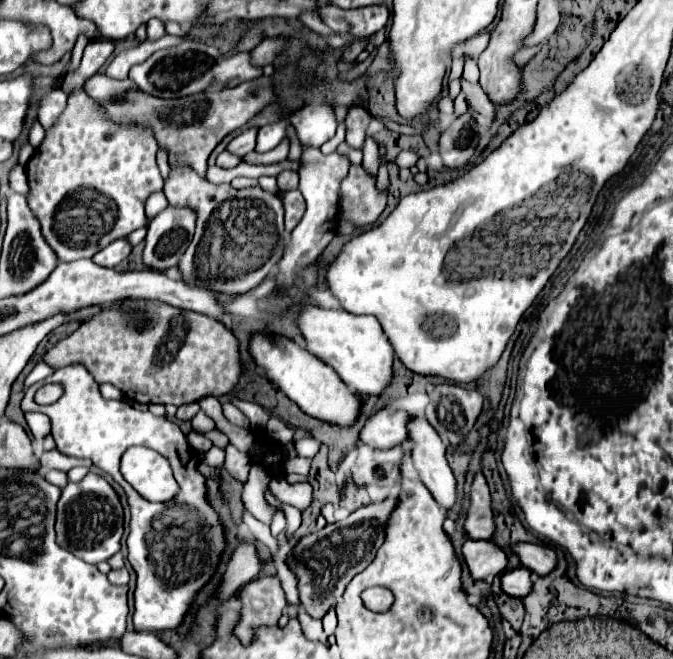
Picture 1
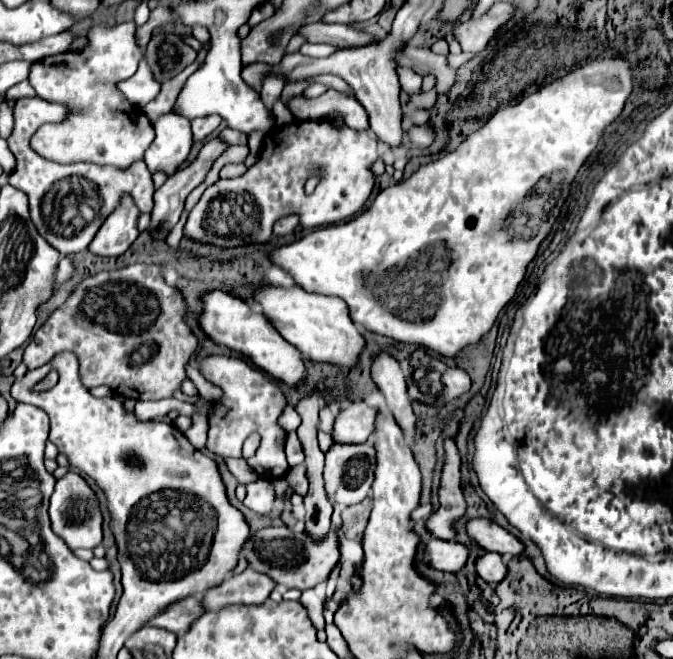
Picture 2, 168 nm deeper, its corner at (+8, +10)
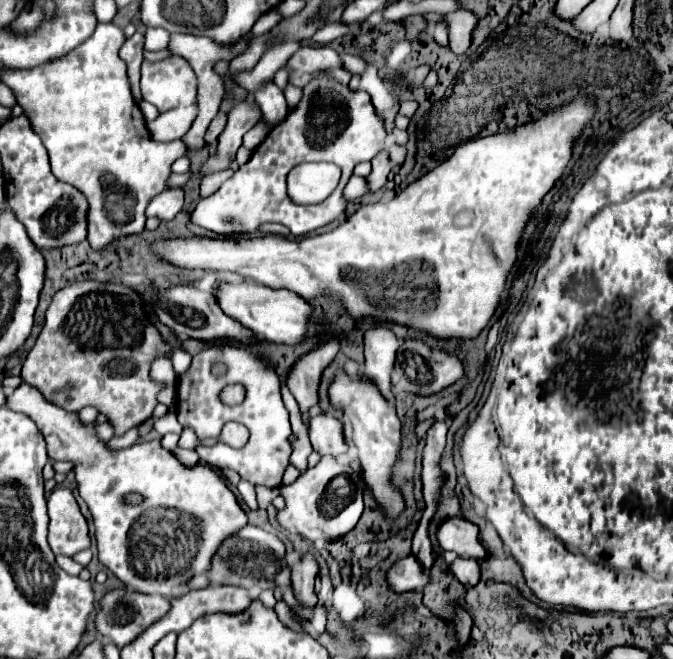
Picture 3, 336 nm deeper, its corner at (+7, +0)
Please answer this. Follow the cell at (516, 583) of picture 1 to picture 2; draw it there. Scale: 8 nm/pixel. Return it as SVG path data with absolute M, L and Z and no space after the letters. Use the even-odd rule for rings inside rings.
M485 552L485 554L479 554L479 558L475 560L475 572L477 572L479 578L483 578L491 586L495 586L497 582L501 582L505 578L507 568L501 562L501 556L499 554Z

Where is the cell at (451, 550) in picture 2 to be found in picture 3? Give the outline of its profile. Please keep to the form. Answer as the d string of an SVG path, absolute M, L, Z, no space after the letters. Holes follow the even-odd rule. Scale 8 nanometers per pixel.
M408 556L404 560L398 560L390 568L388 584L396 592L408 592L408 590L424 588L426 584L430 584L430 572L414 556Z

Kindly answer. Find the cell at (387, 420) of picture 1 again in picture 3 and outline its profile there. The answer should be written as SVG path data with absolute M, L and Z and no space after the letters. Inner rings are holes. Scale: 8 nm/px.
M328 414L310 418L310 442L320 456L340 456L348 452L348 442L344 440L344 424Z

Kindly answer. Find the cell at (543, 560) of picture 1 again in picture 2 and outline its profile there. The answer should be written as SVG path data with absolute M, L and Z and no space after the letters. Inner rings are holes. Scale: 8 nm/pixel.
M473 518L467 522L465 530L467 536L487 552L519 556L523 550L523 544L491 518Z

